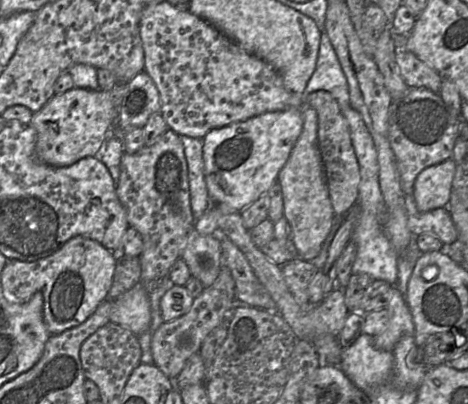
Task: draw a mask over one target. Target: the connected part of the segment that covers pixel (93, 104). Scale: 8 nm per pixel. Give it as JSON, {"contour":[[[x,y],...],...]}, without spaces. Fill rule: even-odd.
{"contour":[[[117,83],[109,91],[73,87],[54,96],[29,123],[36,131],[35,155],[38,161],[55,167],[70,166],[82,158],[97,156],[116,124],[127,83]]]}

